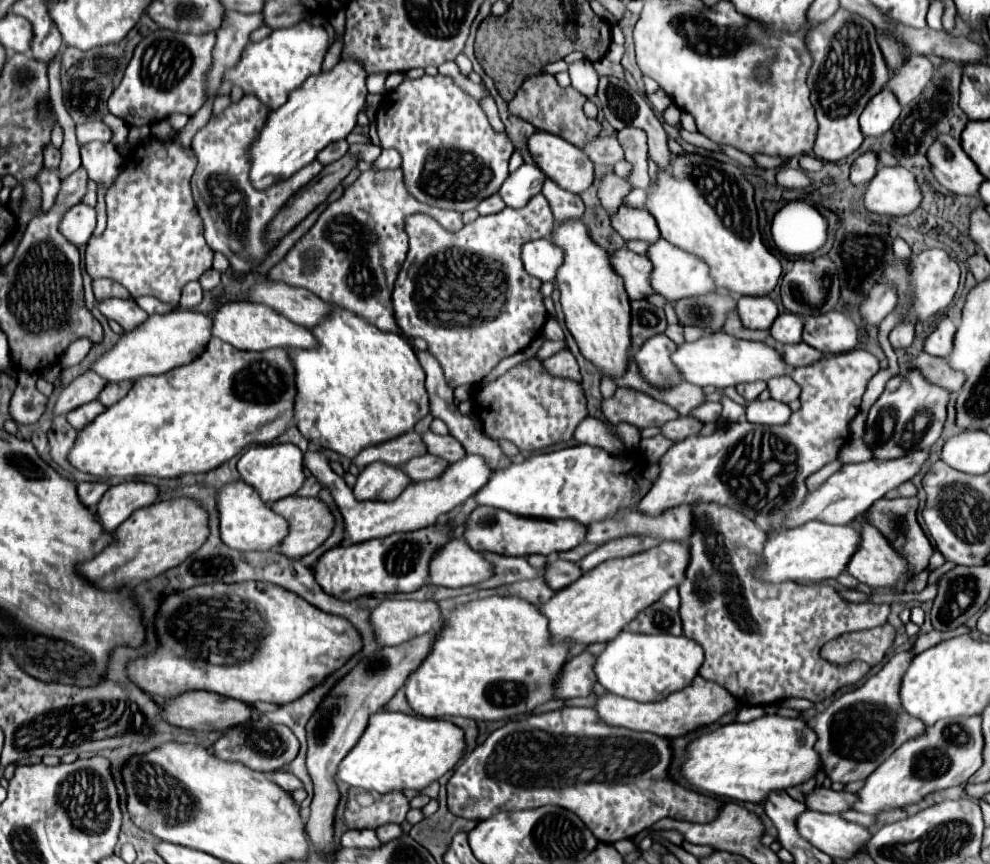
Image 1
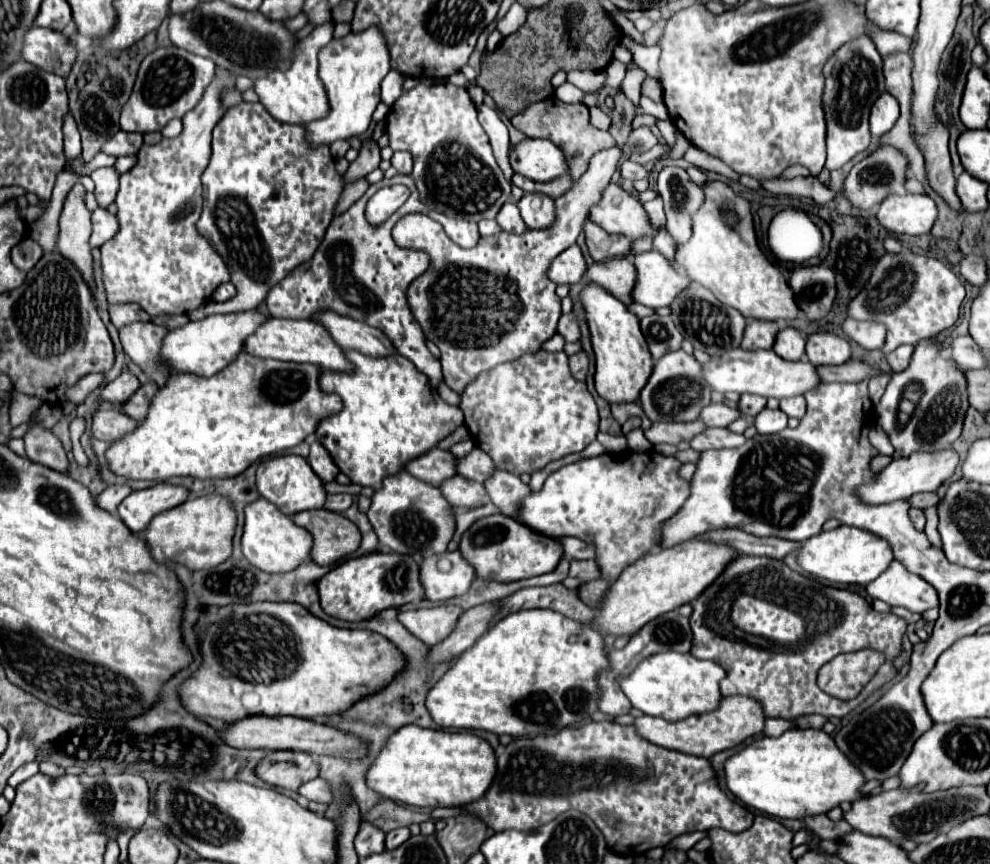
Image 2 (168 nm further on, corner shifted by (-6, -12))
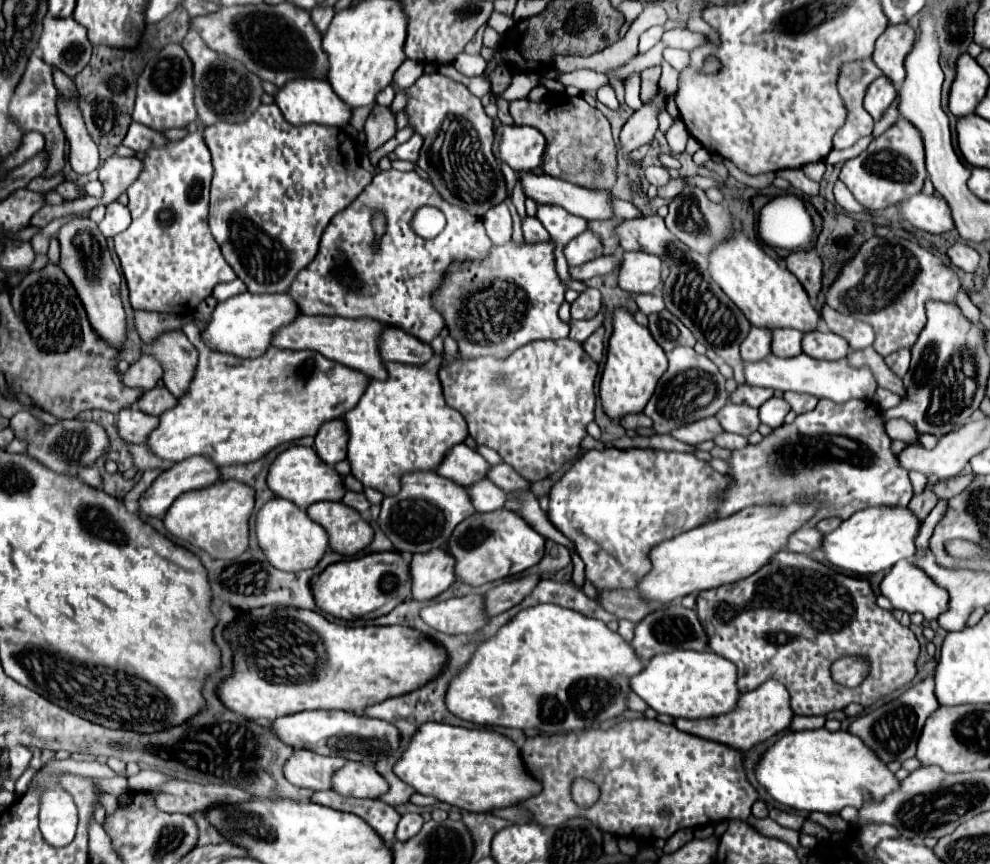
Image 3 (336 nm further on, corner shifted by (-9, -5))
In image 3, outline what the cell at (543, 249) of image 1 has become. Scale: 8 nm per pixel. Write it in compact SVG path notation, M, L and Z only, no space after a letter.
M586 230L566 246L564 254L570 266L580 266L588 260L602 256L602 240L598 234Z

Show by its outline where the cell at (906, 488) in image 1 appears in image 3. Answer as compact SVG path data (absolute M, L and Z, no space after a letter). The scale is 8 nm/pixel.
M972 472L970 474L960 474L960 476L956 476L956 478L950 478L950 480L944 480L944 482L938 482L936 486L934 486L934 492L938 494L938 498L952 498L952 496L956 496L956 494L960 494L968 484L970 484L970 480L972 480Z

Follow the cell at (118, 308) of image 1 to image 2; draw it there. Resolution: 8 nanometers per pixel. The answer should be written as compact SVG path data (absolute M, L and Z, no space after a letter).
M143 321L125 325L119 329L119 339L121 339L125 353L153 381L157 381L159 387L169 377L169 369L165 369L165 365L161 365L159 361L159 347L161 347L161 339L165 337L165 333L167 333L165 327L159 327L155 323L143 323Z

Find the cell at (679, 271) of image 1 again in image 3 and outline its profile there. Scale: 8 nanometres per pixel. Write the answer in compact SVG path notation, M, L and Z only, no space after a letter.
M624 252L620 262L618 286L630 294L650 294L660 280L662 262L658 256L648 252Z

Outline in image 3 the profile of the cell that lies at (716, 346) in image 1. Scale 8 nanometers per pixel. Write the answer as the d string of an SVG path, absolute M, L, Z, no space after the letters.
M770 354L766 360L760 362L744 362L744 376L750 386L764 386L772 390L782 390L782 392L800 392L800 394L812 394L816 398L828 398L834 400L836 404L844 404L852 398L866 398L872 400L878 382L868 370L868 366L854 368L848 366L848 358L828 362L828 360L814 360L806 354L794 356L794 358L778 358Z

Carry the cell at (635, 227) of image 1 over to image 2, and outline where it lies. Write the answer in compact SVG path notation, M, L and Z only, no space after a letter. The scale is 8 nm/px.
M615 183L603 191L601 205L591 209L589 219L593 219L593 223L597 223L607 233L623 235L631 241L655 235L655 227L651 225L649 215L637 197L625 193Z

